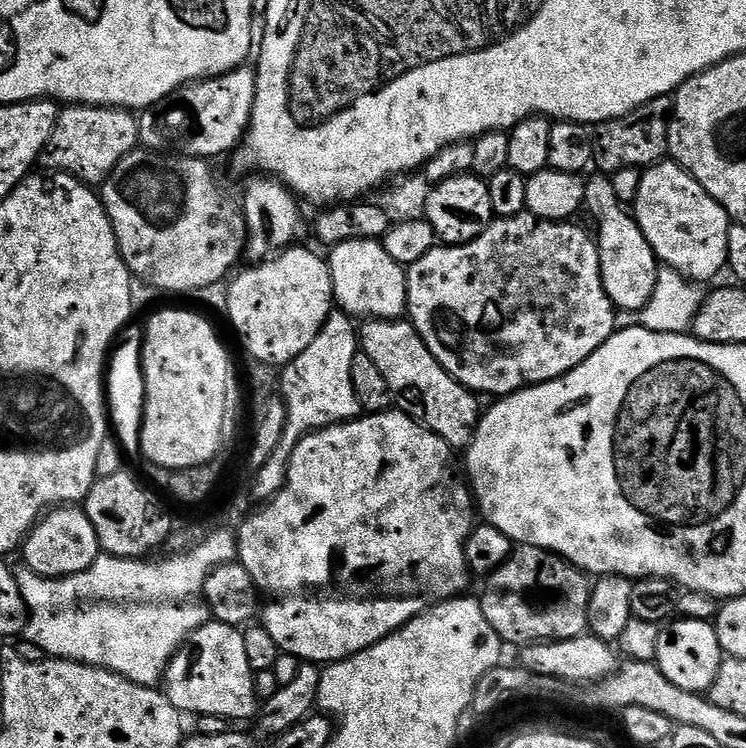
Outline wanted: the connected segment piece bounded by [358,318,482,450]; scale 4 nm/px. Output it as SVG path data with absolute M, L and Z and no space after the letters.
M365 319L359 325L358 335L363 352L382 370L390 386L395 407L417 420L419 424L442 437L454 450L467 449L480 422L482 407L477 393L458 383L453 376L430 354L424 339L412 321Z

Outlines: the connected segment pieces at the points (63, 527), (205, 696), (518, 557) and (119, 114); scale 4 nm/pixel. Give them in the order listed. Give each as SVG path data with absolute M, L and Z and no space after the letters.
M57 506L47 513L28 533L22 545L23 563L39 576L59 580L62 576L73 576L84 572L102 554L98 534L90 518L80 506Z
M209 622L203 624L197 632L189 632L184 645L172 655L162 681L163 691L170 698L170 702L181 714L193 712L193 717L221 716L223 720L248 720L257 715L258 697L256 694L256 677L250 662L246 662L246 642L240 628L229 624Z
M520 546L510 559L483 581L484 596L479 597L486 622L494 626L505 645L527 646L550 640L569 640L585 635L588 607L592 597L589 577L580 569L544 548Z
M73 104L61 111L58 122L54 126L54 134L50 134L50 142L44 147L39 163L45 164L45 169L56 172L67 172L89 186L99 186L104 183L112 171L140 144L140 121L135 111L127 108L103 108L97 104Z

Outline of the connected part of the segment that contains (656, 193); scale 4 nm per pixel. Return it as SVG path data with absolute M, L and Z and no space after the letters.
M661 162L643 173L634 203L634 217L661 265L673 268L697 282L712 280L720 271L725 271L728 263L726 238L730 227L728 211L679 164Z

